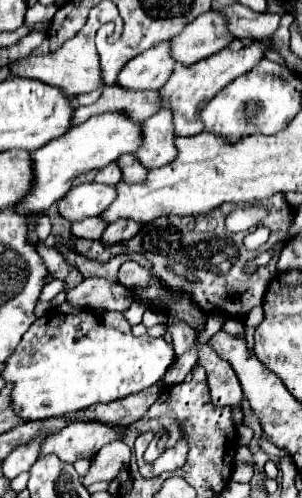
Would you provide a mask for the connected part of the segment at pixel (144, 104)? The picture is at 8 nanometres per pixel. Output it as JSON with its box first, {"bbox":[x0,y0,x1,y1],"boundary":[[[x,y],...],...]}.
{"bbox":[72,84,158,126],"boundary":[[[116,84],[102,90],[102,96],[92,106],[78,106],[72,114],[72,126],[86,122],[90,116],[104,112],[126,114],[132,122],[144,120],[158,112],[158,94],[156,92],[126,92]]]}

